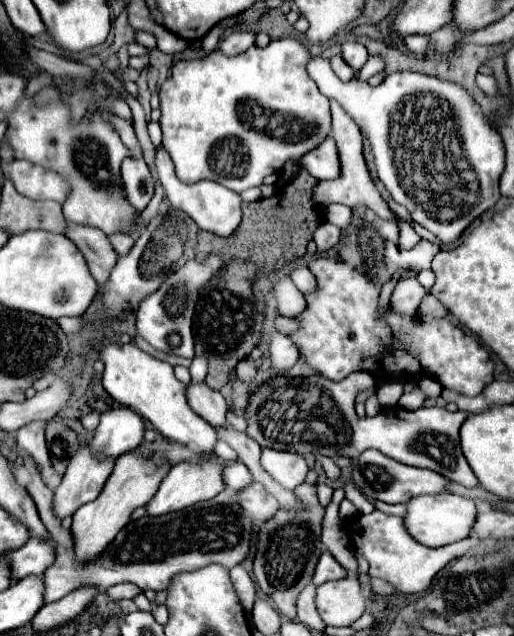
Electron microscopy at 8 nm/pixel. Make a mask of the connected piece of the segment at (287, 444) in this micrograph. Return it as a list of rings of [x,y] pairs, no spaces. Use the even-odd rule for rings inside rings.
[[[356,373],[342,381],[330,381],[322,375],[276,375],[256,387],[248,397],[248,435],[260,443],[260,447],[298,455],[318,451],[326,457],[340,455],[358,459],[366,449],[376,449],[400,463],[440,471],[440,475],[448,475],[448,479],[464,487],[478,485],[460,449],[460,425],[468,419],[468,411],[450,413],[442,407],[408,411],[402,407],[386,407],[374,417],[358,417],[354,411],[354,389]]]

